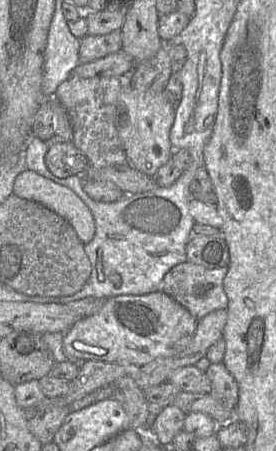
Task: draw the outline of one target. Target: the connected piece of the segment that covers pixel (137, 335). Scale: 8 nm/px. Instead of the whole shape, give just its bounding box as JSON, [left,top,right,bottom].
[63,290,198,368]

